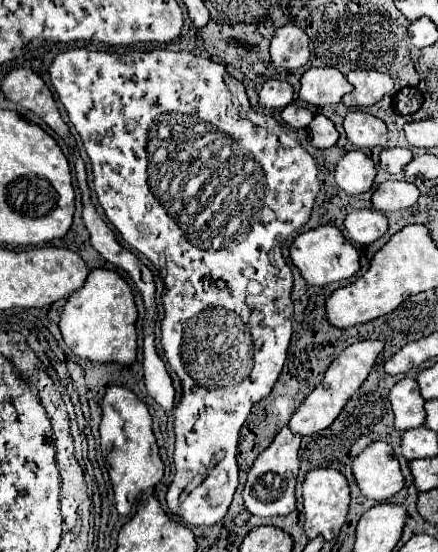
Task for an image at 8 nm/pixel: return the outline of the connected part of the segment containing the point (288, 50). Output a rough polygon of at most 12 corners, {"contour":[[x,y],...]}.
{"contour":[[296,25],[276,29],[270,57],[276,67],[308,63],[308,37]]}

